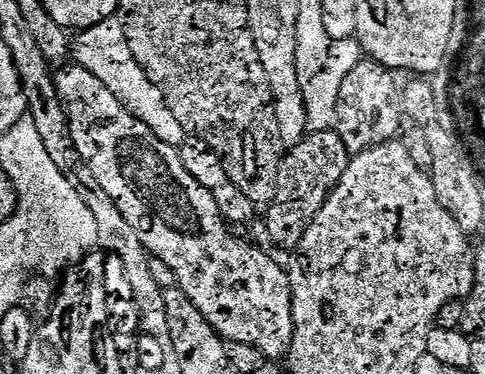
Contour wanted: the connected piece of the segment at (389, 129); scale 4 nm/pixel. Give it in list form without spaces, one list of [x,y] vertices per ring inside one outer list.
[[[360,60],[353,72],[345,76],[341,92],[337,92],[337,116],[333,129],[347,146],[348,155],[360,154],[363,150],[396,137],[395,129],[399,126],[401,106],[395,78],[396,71],[388,70],[385,64],[374,60]]]

